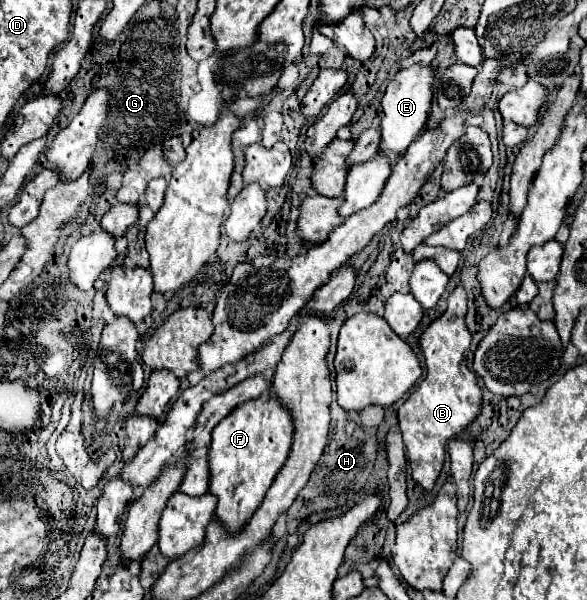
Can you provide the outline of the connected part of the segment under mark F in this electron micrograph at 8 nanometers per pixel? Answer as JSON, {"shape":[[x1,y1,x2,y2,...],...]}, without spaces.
{"shape":[[277,398,249,400,237,406,221,424,213,430,209,444,209,494,217,496,215,518,231,532,237,532,249,516,261,506,269,484,273,484,285,456,293,442,293,420,289,412,277,402]]}

